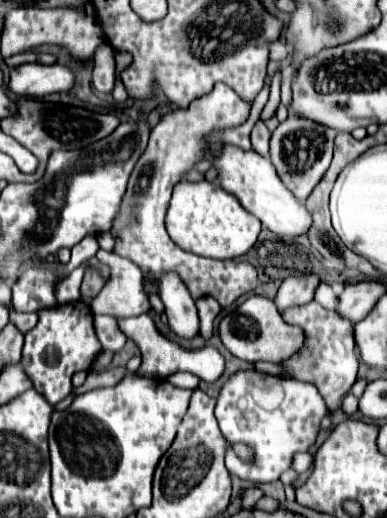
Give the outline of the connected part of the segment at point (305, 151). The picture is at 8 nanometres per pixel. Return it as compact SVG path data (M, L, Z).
M288 117L284 123L280 123L270 137L270 159L278 171L278 177L286 187L296 195L296 199L302 203L316 183L326 173L326 167L332 161L332 143L334 143L336 131L328 129L324 125L318 125L308 119L300 117Z

